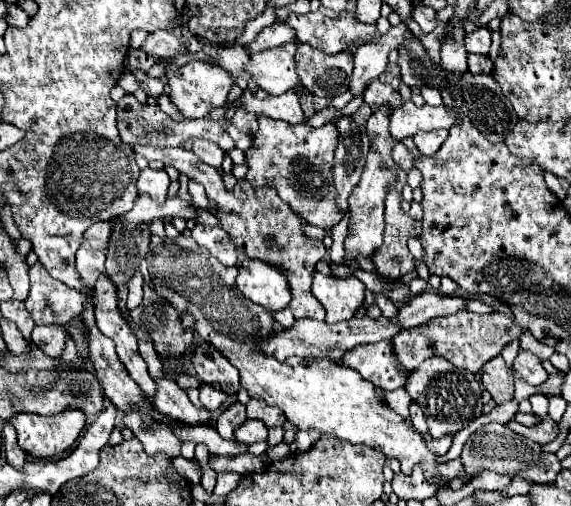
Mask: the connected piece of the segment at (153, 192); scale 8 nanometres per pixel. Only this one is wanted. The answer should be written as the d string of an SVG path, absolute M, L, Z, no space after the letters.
M144 169L140 173L140 179L138 179L138 191L140 193L148 193L152 199L156 199L158 203L166 201L166 195L168 195L168 185L170 185L170 179L166 175L166 171L154 171L154 169Z

